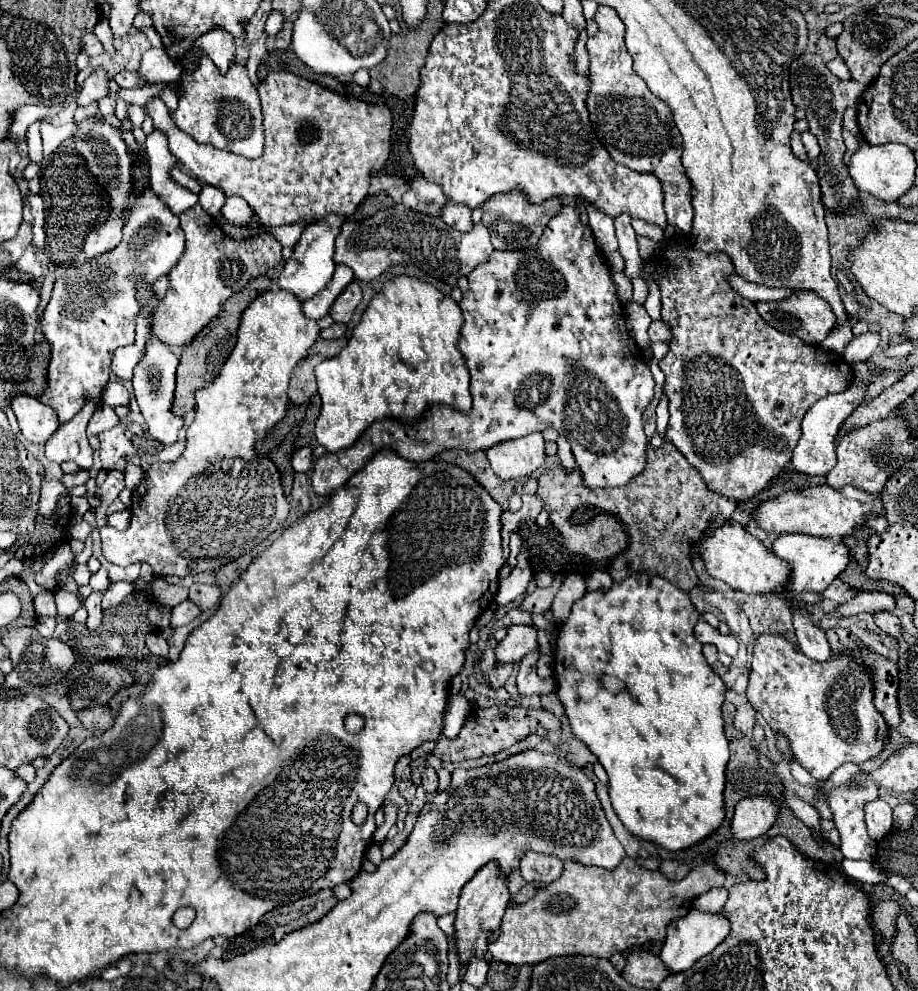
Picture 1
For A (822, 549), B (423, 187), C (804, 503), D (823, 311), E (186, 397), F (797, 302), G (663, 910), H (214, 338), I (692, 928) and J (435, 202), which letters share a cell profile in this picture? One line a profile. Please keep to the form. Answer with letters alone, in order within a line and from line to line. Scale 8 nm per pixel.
A
B J
C
D F
E H
G
I

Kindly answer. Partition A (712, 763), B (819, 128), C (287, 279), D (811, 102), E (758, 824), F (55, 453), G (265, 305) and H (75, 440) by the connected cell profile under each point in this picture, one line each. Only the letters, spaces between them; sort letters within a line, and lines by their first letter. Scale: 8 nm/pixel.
A
B D
C
E
F H
G

